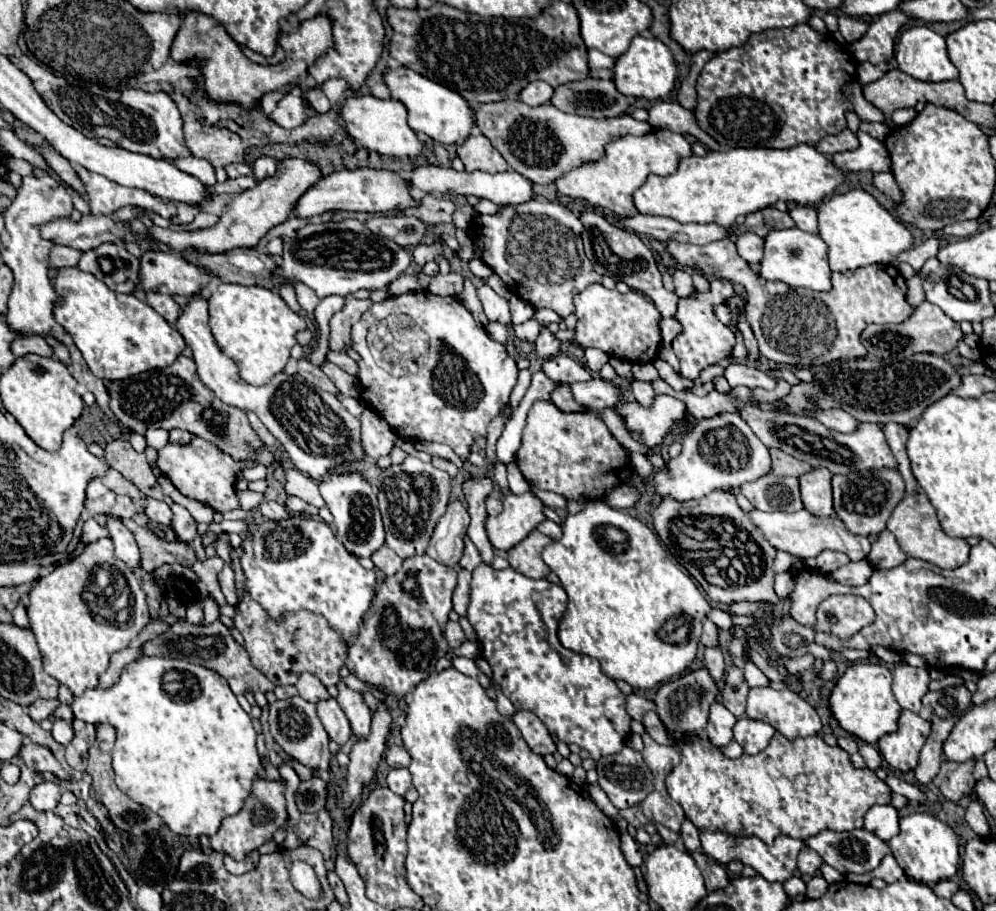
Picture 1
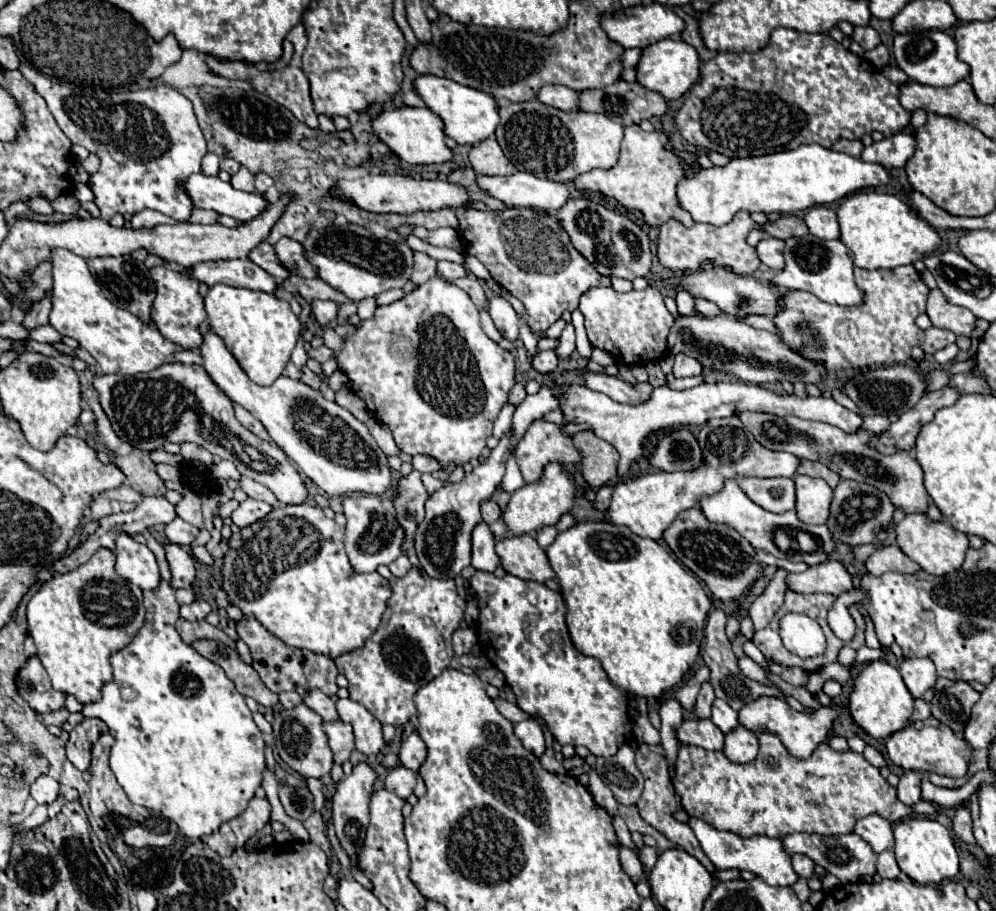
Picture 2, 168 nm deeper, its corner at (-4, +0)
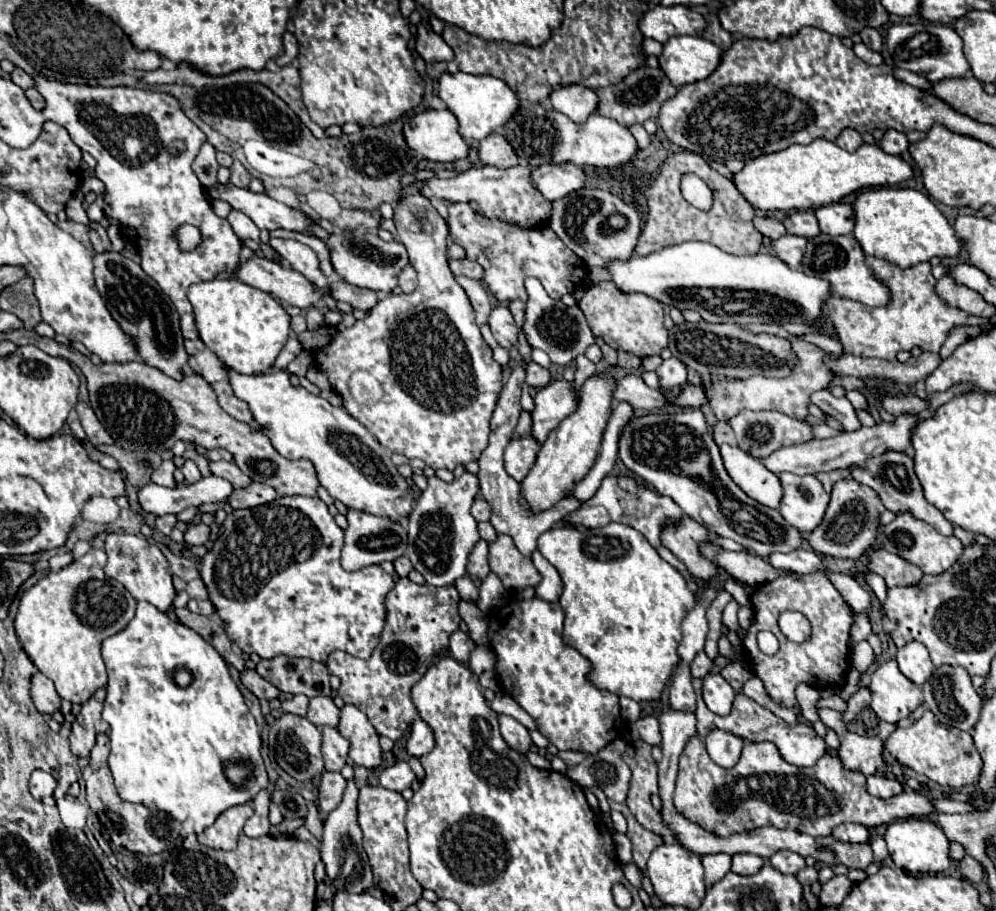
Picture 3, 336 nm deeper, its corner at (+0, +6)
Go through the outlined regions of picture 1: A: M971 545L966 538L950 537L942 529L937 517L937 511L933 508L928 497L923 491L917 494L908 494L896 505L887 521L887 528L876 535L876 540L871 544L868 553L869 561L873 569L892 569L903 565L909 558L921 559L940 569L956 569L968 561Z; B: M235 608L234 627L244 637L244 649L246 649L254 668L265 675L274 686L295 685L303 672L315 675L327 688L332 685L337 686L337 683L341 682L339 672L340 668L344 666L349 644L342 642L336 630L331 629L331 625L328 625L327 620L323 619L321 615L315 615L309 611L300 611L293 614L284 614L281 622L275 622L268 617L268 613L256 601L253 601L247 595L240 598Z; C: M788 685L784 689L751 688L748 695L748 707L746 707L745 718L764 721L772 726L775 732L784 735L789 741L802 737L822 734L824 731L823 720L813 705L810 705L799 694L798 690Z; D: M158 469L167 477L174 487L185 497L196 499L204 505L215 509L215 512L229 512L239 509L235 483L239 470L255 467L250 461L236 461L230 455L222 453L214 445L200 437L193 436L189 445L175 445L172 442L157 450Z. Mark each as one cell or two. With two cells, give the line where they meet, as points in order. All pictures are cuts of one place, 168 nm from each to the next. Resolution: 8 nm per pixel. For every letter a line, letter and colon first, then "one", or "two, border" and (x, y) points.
A: two, border (887, 527), (897, 543), (908, 558)
B: one
C: one
D: one

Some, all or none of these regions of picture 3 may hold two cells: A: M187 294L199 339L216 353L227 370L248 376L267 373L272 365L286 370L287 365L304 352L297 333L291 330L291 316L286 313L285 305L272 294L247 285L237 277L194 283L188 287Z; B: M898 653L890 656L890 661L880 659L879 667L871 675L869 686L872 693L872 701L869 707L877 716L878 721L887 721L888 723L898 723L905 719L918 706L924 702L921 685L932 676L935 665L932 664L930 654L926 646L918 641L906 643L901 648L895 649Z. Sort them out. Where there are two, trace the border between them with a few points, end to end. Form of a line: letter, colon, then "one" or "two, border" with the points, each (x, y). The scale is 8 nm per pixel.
A: two, border (291, 330), (282, 347), (273, 364)
B: two, border (893, 655), (899, 670), (920, 686)

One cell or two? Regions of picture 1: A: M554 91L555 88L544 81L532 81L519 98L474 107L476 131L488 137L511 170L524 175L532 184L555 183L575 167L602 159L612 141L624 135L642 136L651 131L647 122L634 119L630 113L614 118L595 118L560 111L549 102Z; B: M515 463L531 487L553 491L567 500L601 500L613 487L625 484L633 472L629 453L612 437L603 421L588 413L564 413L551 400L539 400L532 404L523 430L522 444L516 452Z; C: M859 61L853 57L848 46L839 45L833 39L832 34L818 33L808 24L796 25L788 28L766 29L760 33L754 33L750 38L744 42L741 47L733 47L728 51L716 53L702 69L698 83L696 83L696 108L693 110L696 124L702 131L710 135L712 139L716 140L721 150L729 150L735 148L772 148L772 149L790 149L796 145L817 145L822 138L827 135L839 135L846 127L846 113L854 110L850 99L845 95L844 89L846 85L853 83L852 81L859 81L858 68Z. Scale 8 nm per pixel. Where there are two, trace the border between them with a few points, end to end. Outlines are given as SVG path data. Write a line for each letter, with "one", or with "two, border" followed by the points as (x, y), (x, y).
A: two, border (519, 97), (525, 104), (531, 106), (549, 102)
B: one
C: one

